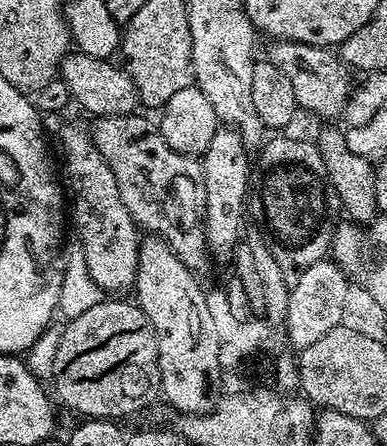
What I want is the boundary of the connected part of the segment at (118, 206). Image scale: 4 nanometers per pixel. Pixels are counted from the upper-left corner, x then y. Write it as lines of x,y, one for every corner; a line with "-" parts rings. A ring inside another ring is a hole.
64,128
60,136
64,139
64,172
68,175
66,192
70,197
70,220
76,223
76,232
80,235
78,244
84,251
90,277
103,290
131,289
136,282
141,237
136,236
138,226
122,202
118,182
85,129
83,132
80,128

